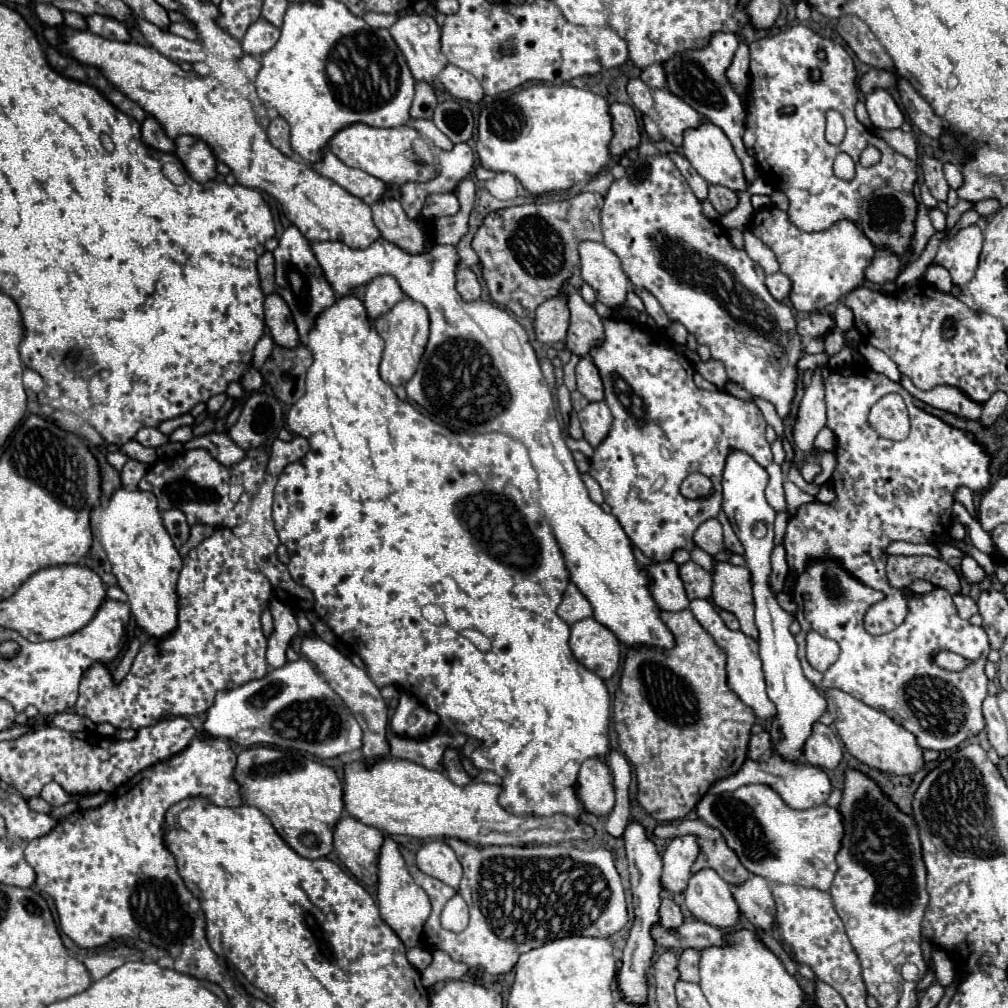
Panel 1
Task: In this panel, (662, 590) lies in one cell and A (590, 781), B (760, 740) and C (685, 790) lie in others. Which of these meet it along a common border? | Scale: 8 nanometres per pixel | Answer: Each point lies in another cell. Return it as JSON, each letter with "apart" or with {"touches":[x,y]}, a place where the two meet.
{"A":"apart","B":"apart","C":{"touches":[673,611]}}

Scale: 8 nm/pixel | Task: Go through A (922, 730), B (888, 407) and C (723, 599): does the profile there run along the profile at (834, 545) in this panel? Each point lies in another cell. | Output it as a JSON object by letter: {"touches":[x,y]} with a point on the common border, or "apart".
{"A":{"touches":[865,585]},"B":{"touches":[908,417]},"C":"apart"}

